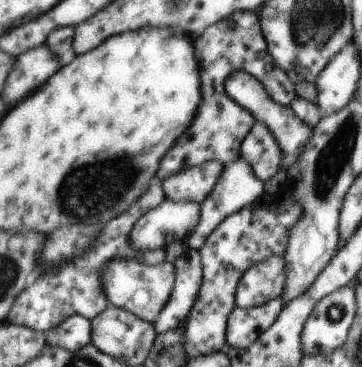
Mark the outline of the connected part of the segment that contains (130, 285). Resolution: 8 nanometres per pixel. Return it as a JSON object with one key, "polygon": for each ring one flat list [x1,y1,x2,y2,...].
{"polygon":[[111,259,103,271,100,281,104,293,111,305,132,312,136,317,153,323,156,316,170,299,175,282,175,267,173,263,163,261,158,265,148,265,133,259]]}

